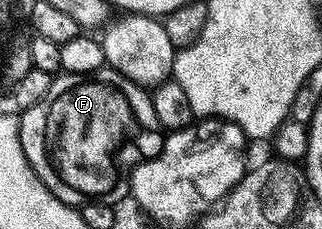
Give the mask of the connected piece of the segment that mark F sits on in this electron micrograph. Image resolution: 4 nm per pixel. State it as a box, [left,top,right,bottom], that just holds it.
[18,67,162,207]

